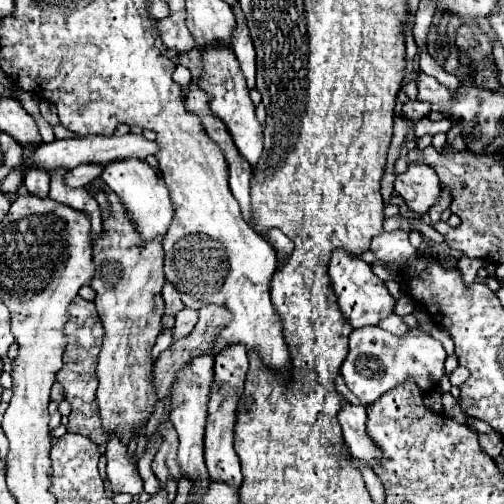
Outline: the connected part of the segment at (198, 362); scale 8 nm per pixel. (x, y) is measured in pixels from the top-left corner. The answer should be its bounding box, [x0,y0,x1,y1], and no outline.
[169,354,213,494]

